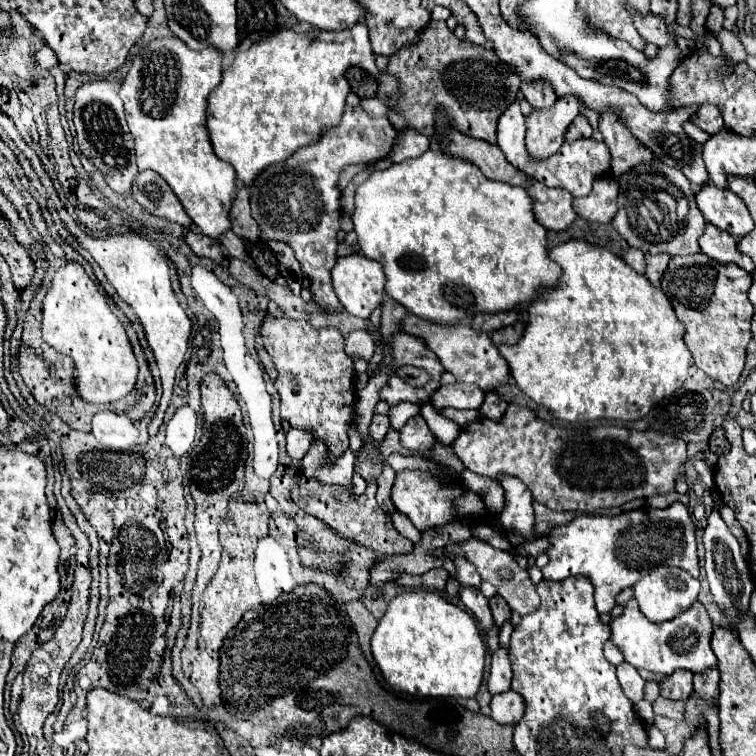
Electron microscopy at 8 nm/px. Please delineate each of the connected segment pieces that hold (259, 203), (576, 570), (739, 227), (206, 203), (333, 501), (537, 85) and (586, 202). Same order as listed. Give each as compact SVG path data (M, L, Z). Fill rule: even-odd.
M346 104L342 120L338 126L326 130L316 144L308 144L298 148L286 162L272 164L270 168L264 168L254 184L248 188L250 190L250 206L252 206L252 218L258 222L260 232L264 234L266 240L280 240L284 244L290 244L298 262L302 264L304 276L312 280L312 294L314 302L322 306L324 314L332 312L342 312L340 300L336 300L332 282L330 282L330 270L336 262L336 232L340 230L340 190L338 190L338 176L340 170L348 164L372 164L382 158L386 158L394 146L398 132L390 124L388 118L372 118L368 116L360 106L350 106Z
M674 502L672 506L658 510L658 508L638 508L630 512L622 512L618 516L578 516L566 526L558 526L552 532L546 534L552 542L552 548L548 548L548 566L542 568L542 574L546 580L558 580L568 578L574 574L582 574L592 580L594 592L596 592L596 608L598 612L610 612L616 604L616 594L624 588L630 588L640 580L640 576L646 576L658 566L678 566L692 576L698 576L698 554L696 554L696 540L694 540L694 522L690 512L682 502Z
M706 184L698 192L696 202L710 224L730 232L732 236L744 238L748 232L754 230L754 222L746 204L728 188L716 188L714 184Z
M174 34L164 38L154 38L148 42L132 60L132 68L126 74L120 98L124 100L126 120L130 132L136 142L136 162L138 170L154 170L158 172L170 188L176 192L188 216L194 220L196 228L202 234L218 238L222 232L230 230L228 208L232 204L236 192L236 174L232 164L214 156L214 148L210 144L208 128L206 128L206 108L208 94L222 82L222 54L216 48L204 48L202 52L190 50L180 38Z
M296 474L292 486L292 500L308 514L316 516L324 524L328 524L334 532L342 534L344 538L352 538L354 542L372 548L382 558L390 558L394 554L410 554L414 550L414 542L404 538L392 524L392 518L378 506L376 502L376 482L366 484L366 492L358 498L352 496L352 486L338 486L338 484L324 484L318 480L308 480L304 474Z
M532 80L532 82L522 82L522 96L530 102L532 108L550 108L552 102L556 102L556 94L546 80Z
M598 178L588 196L574 200L574 212L586 220L608 224L616 214L618 182L614 178Z

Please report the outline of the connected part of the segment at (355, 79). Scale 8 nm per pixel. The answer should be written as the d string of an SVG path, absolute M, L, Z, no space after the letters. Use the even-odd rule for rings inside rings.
M350 68L346 72L346 78L348 78L350 86L352 86L352 92L358 94L360 98L372 98L372 96L376 96L378 82L366 70L362 70L362 68Z

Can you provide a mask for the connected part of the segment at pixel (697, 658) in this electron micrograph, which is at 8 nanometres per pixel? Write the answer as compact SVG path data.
M630 598L628 604L624 606L622 616L610 620L610 628L612 628L610 640L624 652L626 662L630 662L636 668L672 674L678 668L684 668L690 672L702 672L702 668L716 666L716 656L710 648L714 626L700 602L694 602L688 610L684 610L672 620L654 624L640 612L636 600Z

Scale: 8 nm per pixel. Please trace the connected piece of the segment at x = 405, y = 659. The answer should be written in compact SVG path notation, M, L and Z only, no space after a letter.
M432 590L402 592L390 600L372 636L372 654L386 682L414 696L476 696L486 664L480 628L464 608Z

